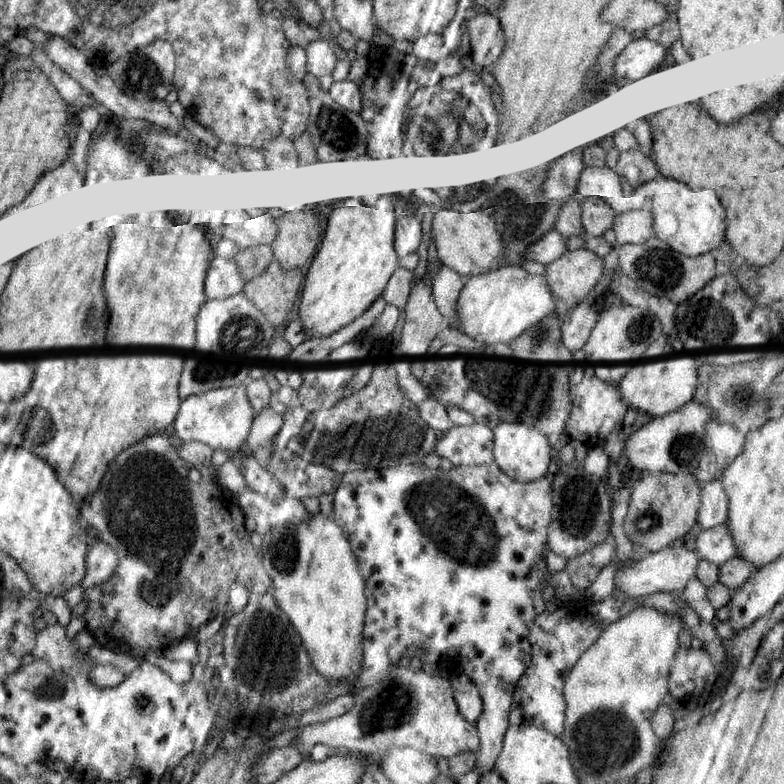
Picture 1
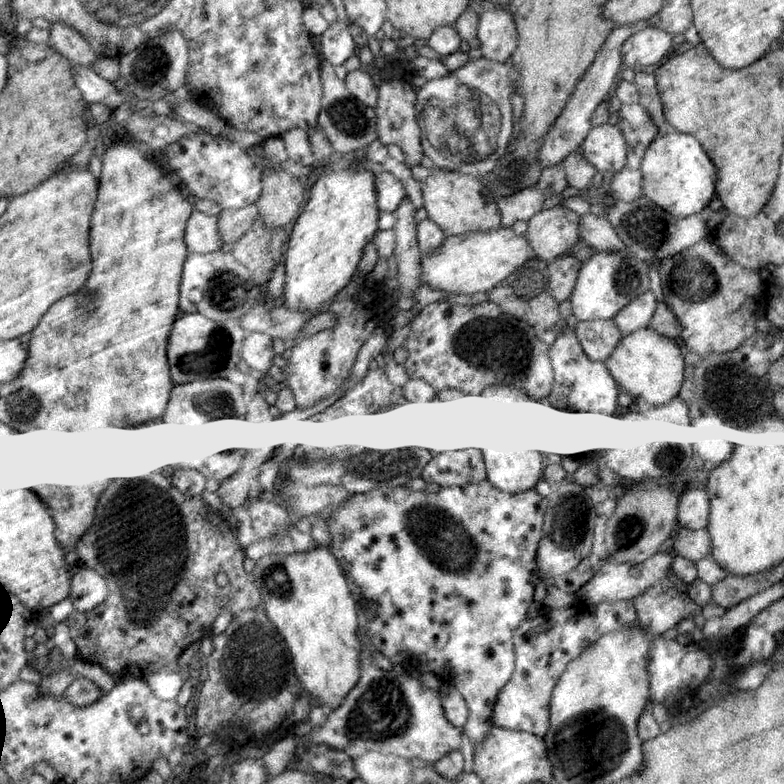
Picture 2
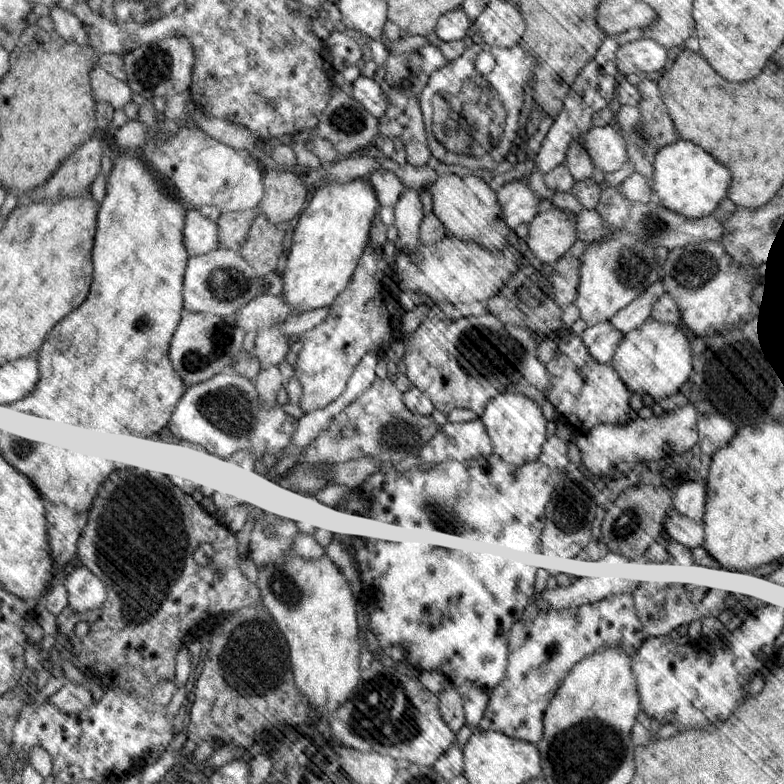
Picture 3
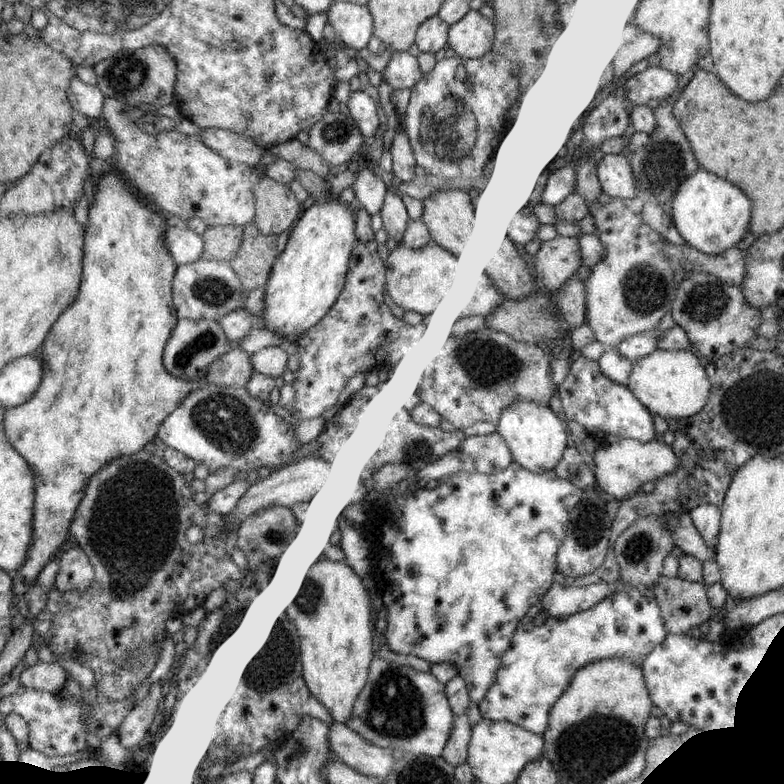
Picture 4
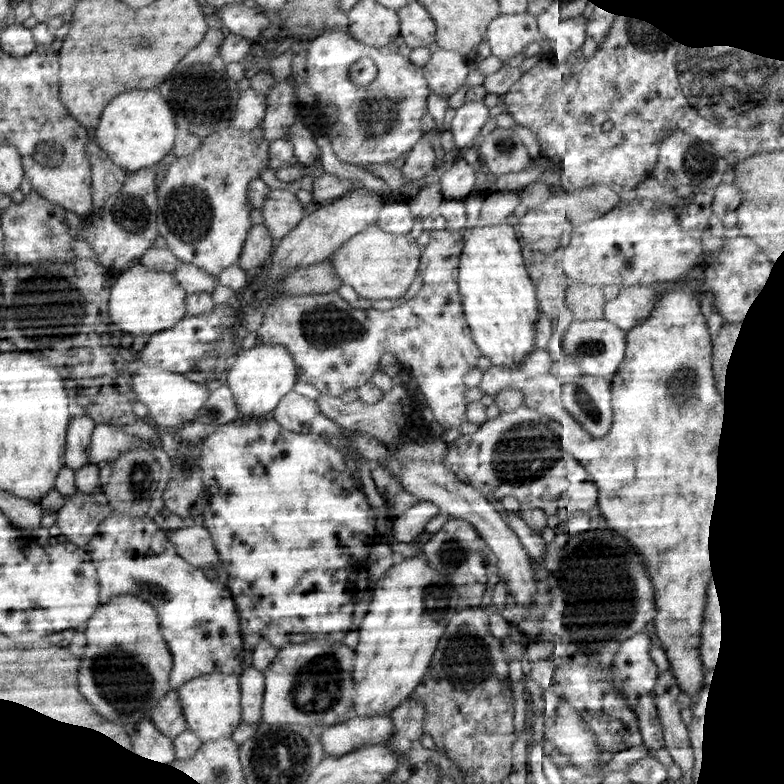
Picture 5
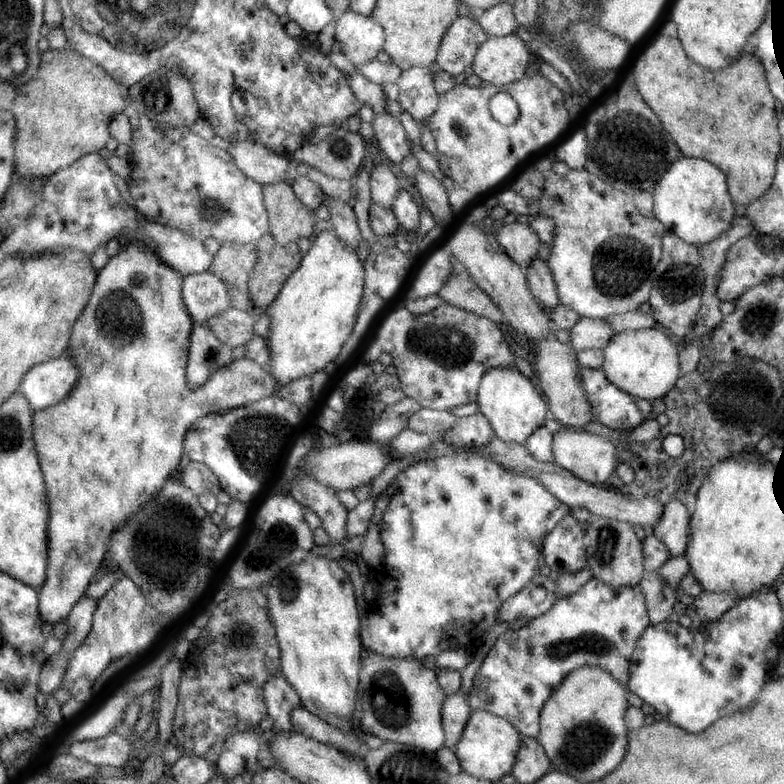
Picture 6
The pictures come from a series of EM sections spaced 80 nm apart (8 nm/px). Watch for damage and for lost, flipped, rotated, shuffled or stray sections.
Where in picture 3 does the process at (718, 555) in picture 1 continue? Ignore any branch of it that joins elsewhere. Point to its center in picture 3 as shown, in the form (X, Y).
(680, 530)

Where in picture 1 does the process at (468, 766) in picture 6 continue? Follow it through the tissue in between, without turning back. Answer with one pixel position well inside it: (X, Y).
(530, 759)

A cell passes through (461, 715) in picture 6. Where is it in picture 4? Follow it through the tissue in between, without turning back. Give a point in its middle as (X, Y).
(456, 751)

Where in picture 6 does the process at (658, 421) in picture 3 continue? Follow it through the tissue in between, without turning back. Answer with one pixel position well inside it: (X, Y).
(585, 456)

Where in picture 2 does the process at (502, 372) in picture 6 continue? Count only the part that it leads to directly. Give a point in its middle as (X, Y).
(513, 464)

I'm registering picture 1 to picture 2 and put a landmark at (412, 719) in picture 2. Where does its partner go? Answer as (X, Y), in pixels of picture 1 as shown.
(425, 713)

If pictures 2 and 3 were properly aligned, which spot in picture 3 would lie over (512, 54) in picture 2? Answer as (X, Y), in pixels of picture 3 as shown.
(517, 42)

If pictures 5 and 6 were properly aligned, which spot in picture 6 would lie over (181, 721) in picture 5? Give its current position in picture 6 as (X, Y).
(518, 770)

